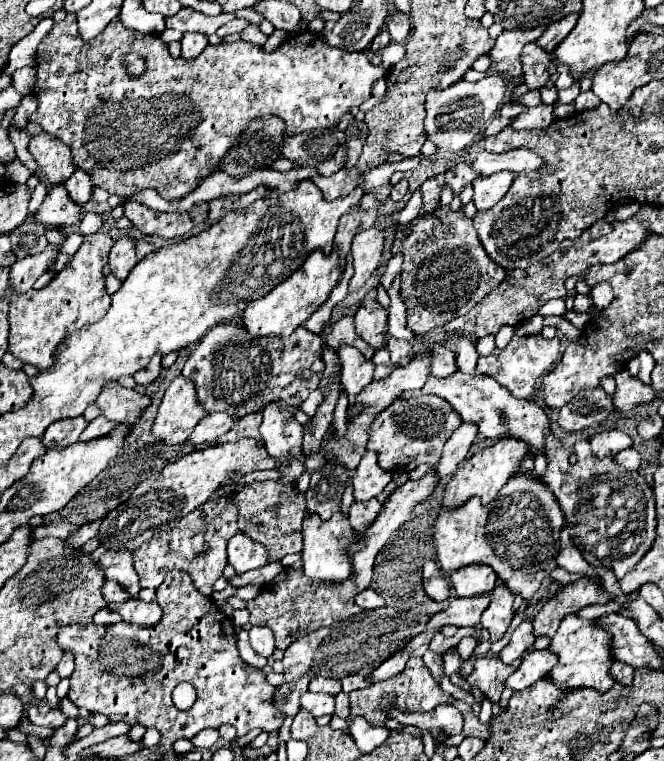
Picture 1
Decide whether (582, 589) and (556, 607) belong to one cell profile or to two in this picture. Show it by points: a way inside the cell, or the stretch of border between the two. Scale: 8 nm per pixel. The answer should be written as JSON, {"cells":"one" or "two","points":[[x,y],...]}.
{"cells":"one","points":[[568,598]]}

